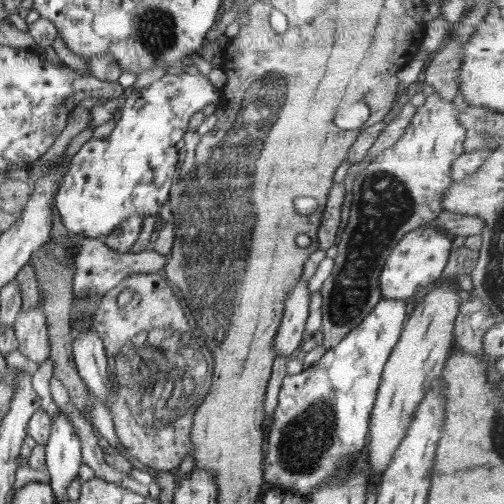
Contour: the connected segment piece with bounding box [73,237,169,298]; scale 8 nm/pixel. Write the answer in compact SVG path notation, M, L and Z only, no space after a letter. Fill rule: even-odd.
M80 237L76 239L78 254L76 254L76 272L73 276L73 296L104 296L111 288L114 288L120 280L130 274L137 273L156 273L164 271L169 256L158 254L151 247L139 253L114 252L110 246L105 243L106 237L88 238Z

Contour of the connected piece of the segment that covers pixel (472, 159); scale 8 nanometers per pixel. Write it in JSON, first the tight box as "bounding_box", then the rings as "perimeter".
{"bounding_box":[318,91,492,351],"perimeter":[[[436,91],[414,111],[404,135],[380,152],[353,182],[348,224],[337,243],[334,268],[320,290],[322,323],[318,334],[327,351],[358,326],[382,298],[380,271],[394,246],[408,232],[434,220],[443,210],[442,197],[452,181],[477,172],[492,153],[481,149],[465,152],[466,129],[460,125],[459,110]]]}

